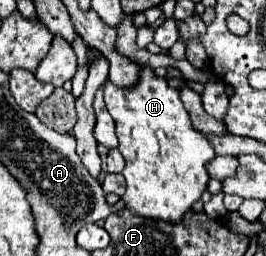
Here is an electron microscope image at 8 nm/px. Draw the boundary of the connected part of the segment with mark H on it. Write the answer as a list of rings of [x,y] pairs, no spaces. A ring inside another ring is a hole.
[[[141,65],[139,81],[133,87],[121,89],[105,81],[105,105],[115,119],[119,151],[125,159],[123,177],[127,191],[123,201],[127,209],[141,217],[155,217],[177,223],[191,211],[191,205],[207,189],[209,173],[205,163],[215,157],[209,139],[193,129],[179,91],[169,87],[167,79],[157,77],[149,65]]]

